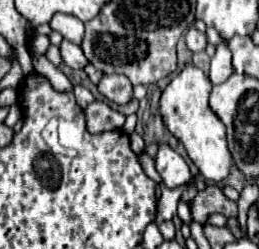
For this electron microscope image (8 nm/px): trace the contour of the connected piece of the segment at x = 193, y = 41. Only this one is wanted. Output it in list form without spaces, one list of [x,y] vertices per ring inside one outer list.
[[[189,27],[189,31],[187,31],[187,35],[185,35],[185,41],[187,41],[187,47],[189,47],[189,51],[205,51],[205,47],[207,47],[207,39],[205,39],[205,33],[201,33],[201,31],[197,31],[195,27]]]

